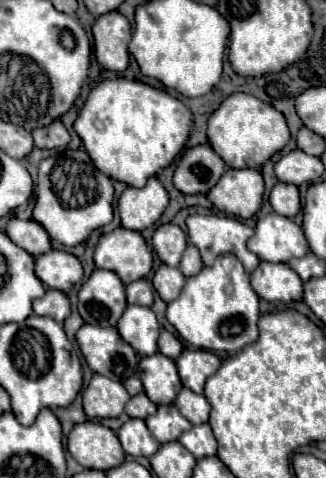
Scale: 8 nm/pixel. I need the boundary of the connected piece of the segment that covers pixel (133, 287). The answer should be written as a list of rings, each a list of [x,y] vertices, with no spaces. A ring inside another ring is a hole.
[[[136,280],[126,286],[126,300],[128,304],[136,306],[152,306],[154,300],[154,288],[148,280]]]

